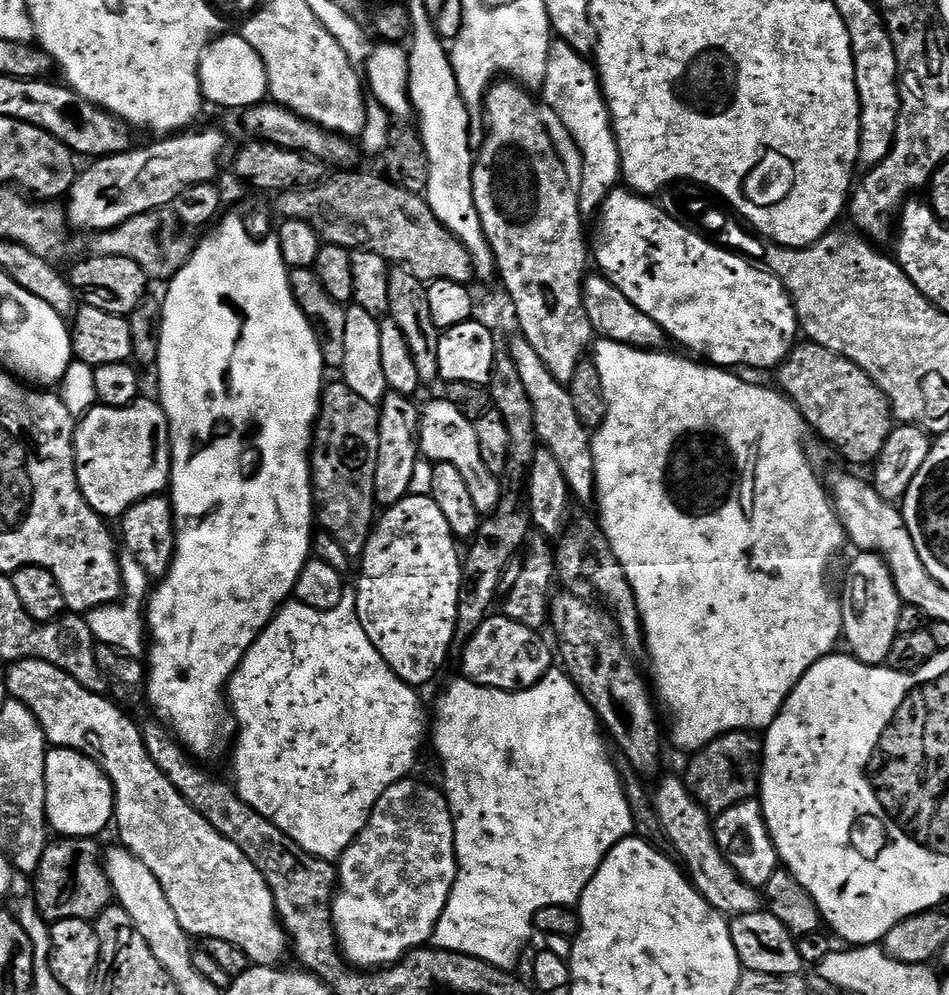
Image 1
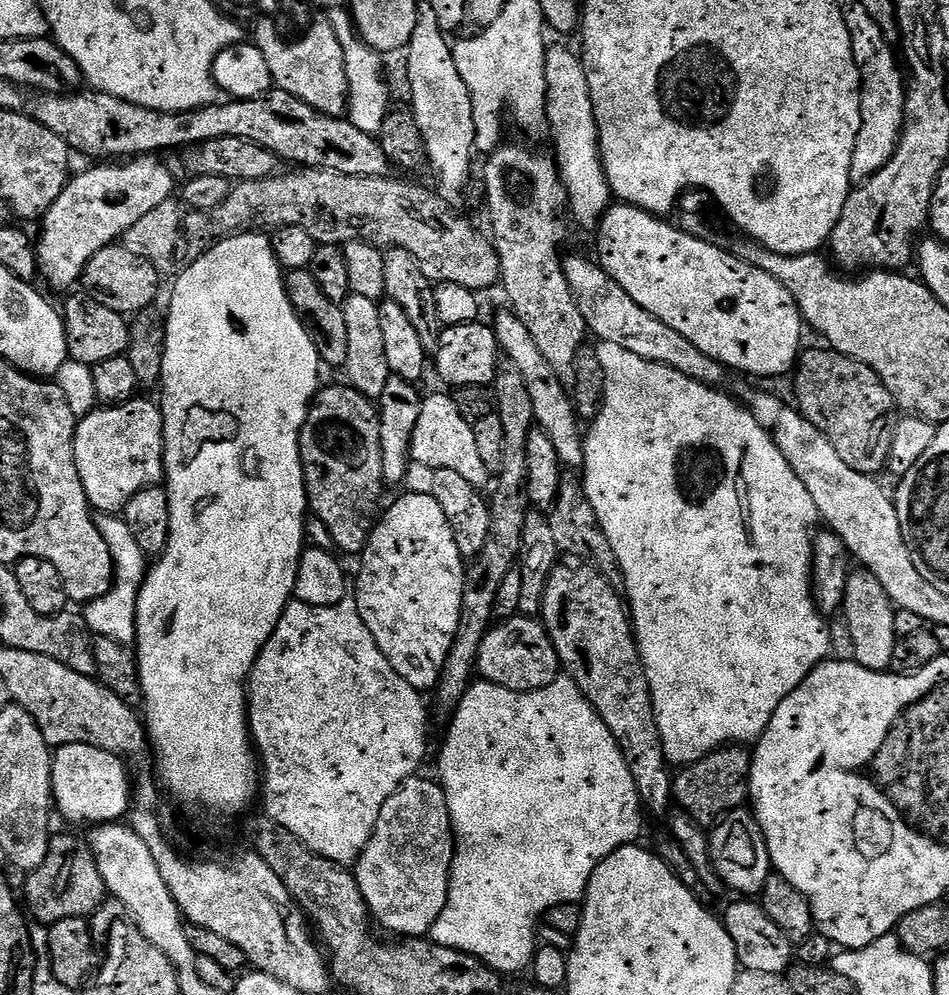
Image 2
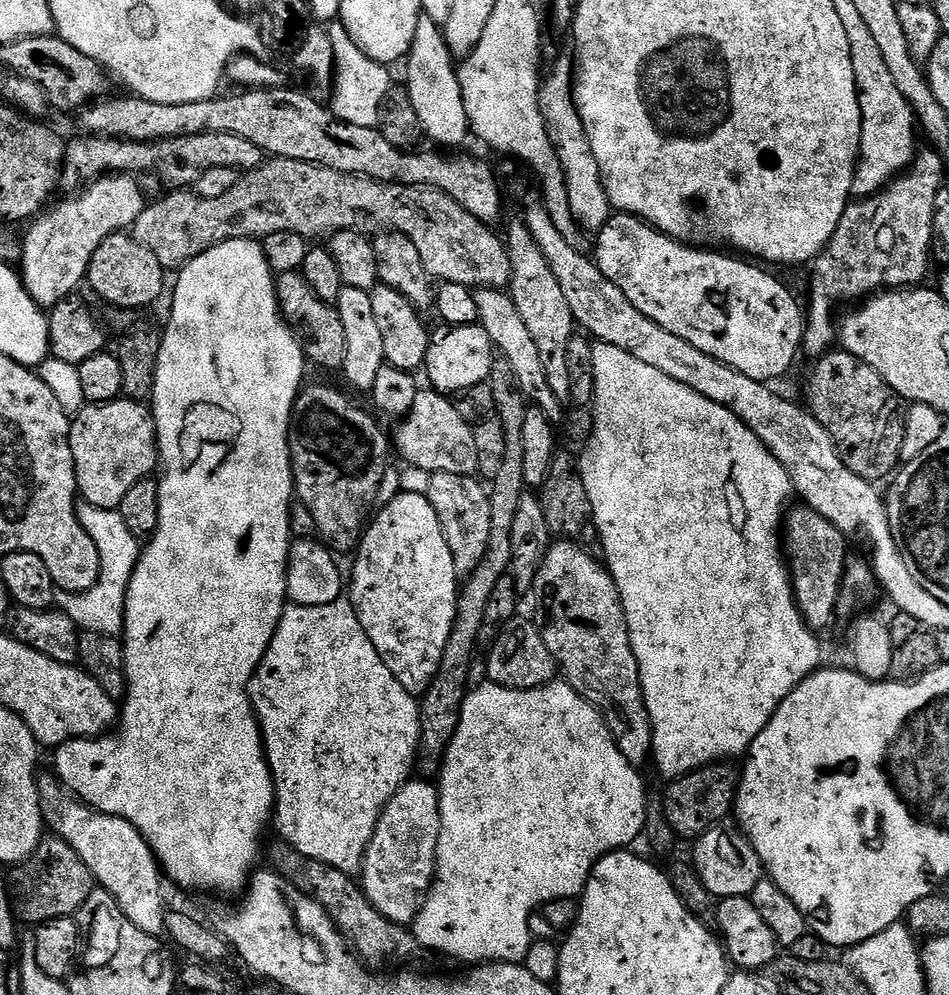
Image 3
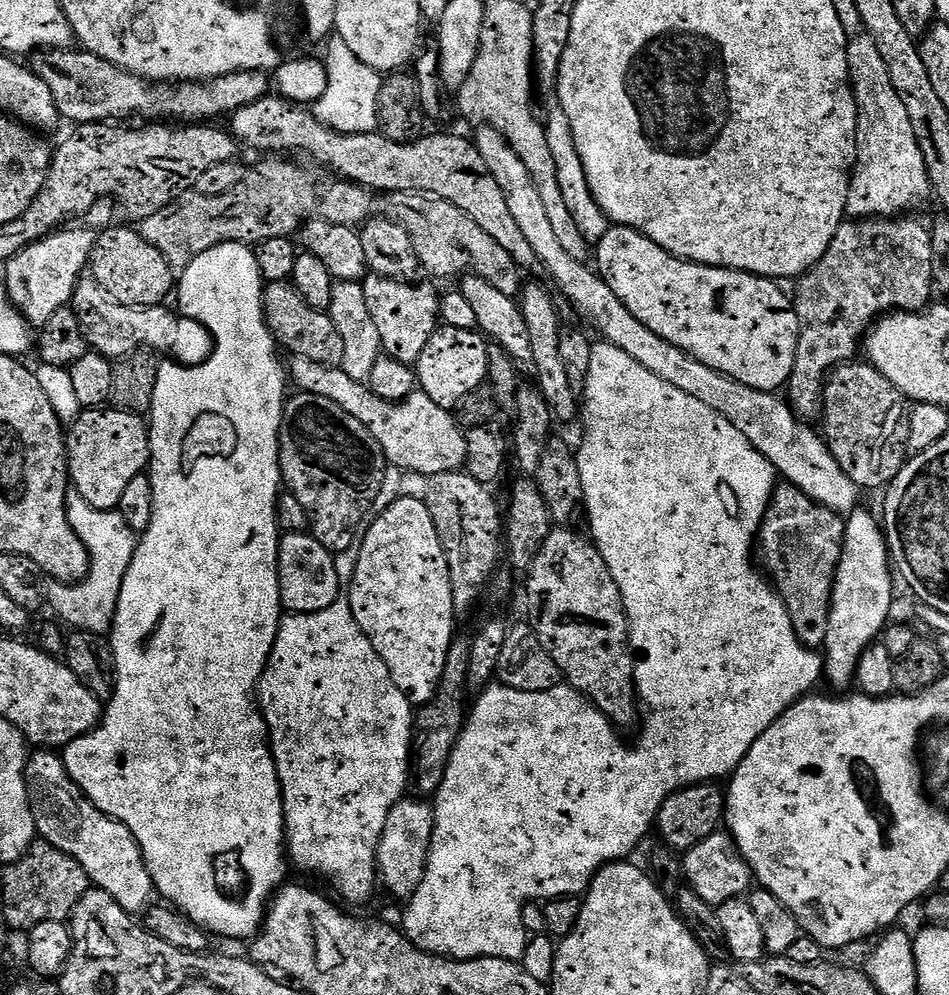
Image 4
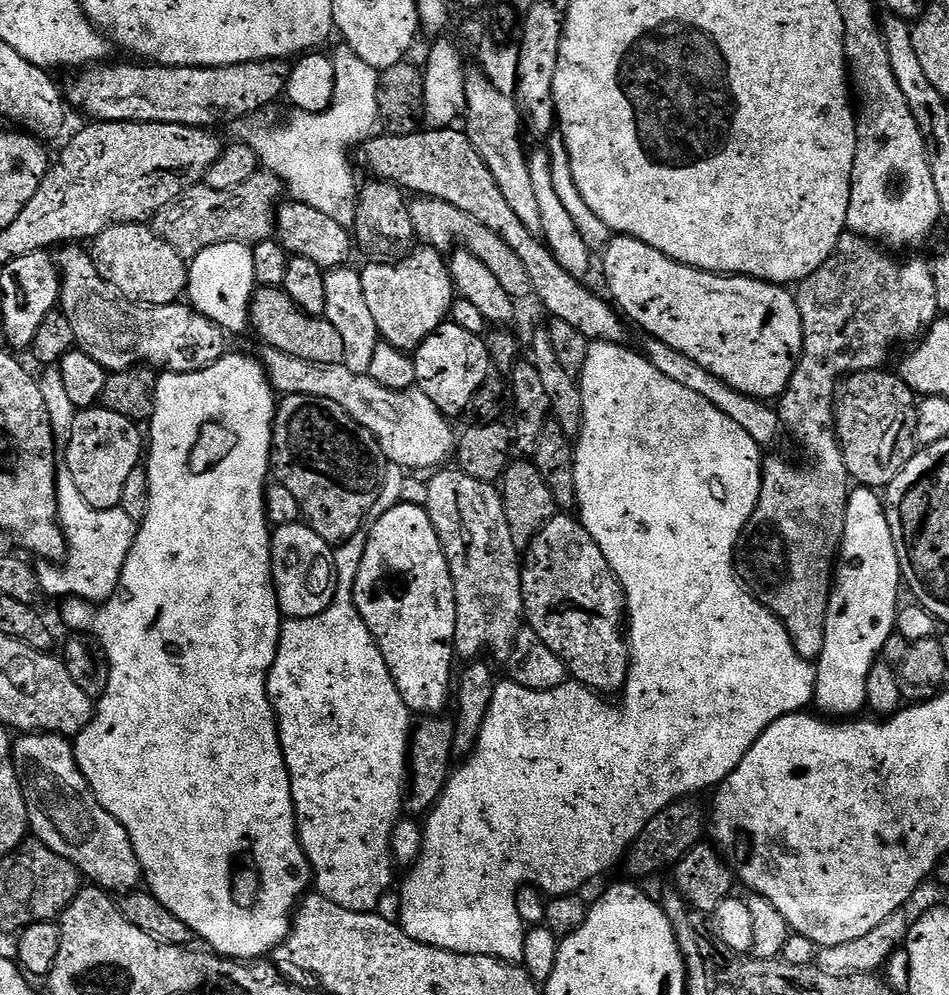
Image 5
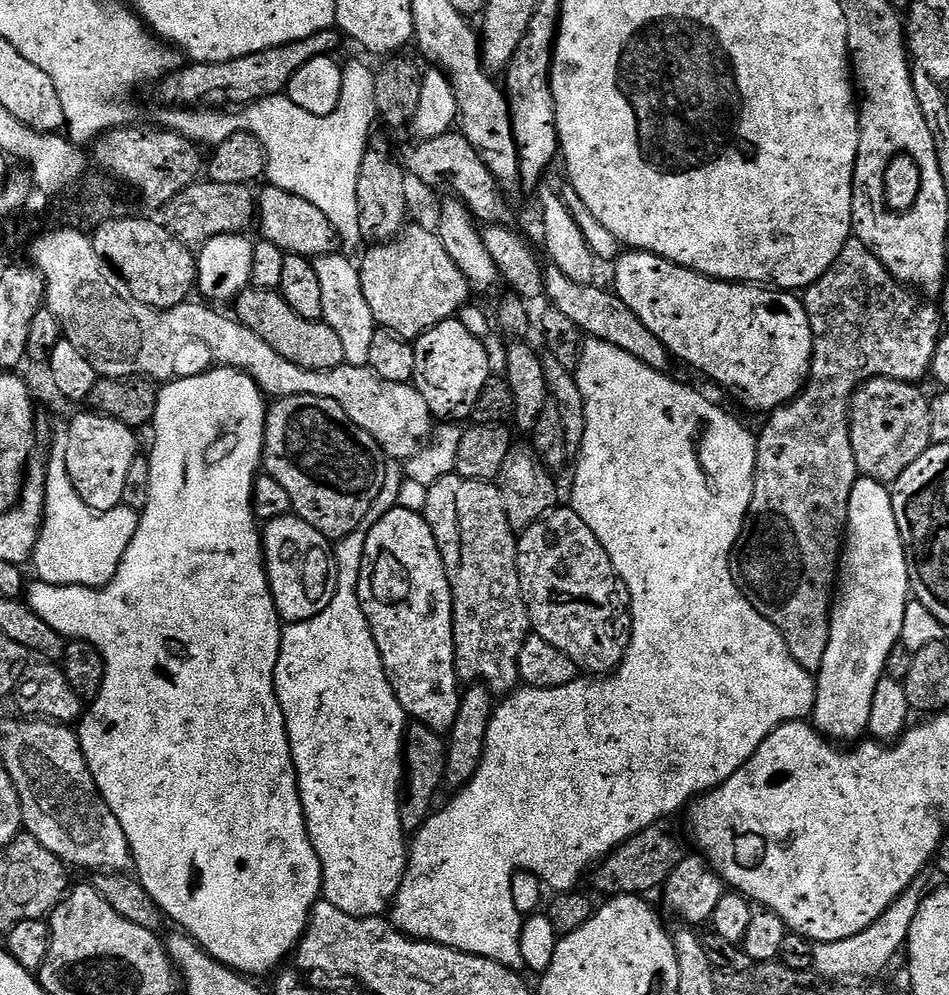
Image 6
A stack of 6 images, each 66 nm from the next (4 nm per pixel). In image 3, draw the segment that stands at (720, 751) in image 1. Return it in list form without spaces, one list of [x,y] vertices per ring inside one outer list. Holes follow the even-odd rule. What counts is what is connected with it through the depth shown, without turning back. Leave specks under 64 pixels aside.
[[[717,762],[708,764],[689,776],[682,776],[671,781],[668,792],[672,797],[666,800],[668,809],[668,821],[672,823],[672,829],[676,831],[677,837],[684,836],[689,842],[705,836],[711,828],[717,824],[725,823],[728,815],[733,815],[736,807],[736,798],[740,790],[741,773],[737,765],[732,762]]]

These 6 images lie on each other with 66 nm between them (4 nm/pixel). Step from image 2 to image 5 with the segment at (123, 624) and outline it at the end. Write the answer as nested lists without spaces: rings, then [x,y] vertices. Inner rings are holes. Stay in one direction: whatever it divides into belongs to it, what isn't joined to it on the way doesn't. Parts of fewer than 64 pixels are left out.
[[[67,466],[57,467],[56,497],[58,498],[58,514],[60,526],[64,529],[64,537],[68,539],[68,554],[63,563],[42,562],[37,565],[40,589],[45,597],[60,596],[59,598],[75,598],[89,602],[103,602],[111,598],[120,587],[120,575],[124,573],[124,563],[136,540],[138,531],[137,521],[130,518],[123,508],[107,508],[98,510],[82,498],[82,490],[74,483]]]

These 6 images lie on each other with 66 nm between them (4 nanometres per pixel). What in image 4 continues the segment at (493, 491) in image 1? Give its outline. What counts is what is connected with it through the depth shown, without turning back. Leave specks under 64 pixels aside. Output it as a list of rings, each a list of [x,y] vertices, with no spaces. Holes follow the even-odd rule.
[[[308,366],[308,372],[312,374],[308,386],[316,386],[316,394],[330,398],[330,402],[338,402],[338,406],[344,408],[344,400],[348,400],[344,392],[360,392],[360,396],[368,396],[368,404],[364,404],[364,416],[356,417],[362,426],[370,430],[370,434],[374,434],[389,465],[397,464],[400,467],[398,469],[404,472],[417,472],[429,478],[443,472],[461,471],[467,465],[468,437],[465,429],[449,409],[438,406],[438,402],[434,402],[434,398],[425,392],[416,390],[400,403],[392,403],[372,392],[367,383],[350,378],[340,366]]]

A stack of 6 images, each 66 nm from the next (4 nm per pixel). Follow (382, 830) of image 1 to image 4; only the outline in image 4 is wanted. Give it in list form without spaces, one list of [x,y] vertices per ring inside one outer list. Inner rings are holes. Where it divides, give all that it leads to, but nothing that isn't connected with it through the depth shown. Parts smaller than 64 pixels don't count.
[[[405,798],[390,810],[390,818],[386,820],[386,830],[380,839],[376,851],[376,863],[382,884],[396,896],[411,897],[418,890],[424,875],[428,870],[428,851],[434,838],[434,822],[436,813],[433,805],[427,799]]]

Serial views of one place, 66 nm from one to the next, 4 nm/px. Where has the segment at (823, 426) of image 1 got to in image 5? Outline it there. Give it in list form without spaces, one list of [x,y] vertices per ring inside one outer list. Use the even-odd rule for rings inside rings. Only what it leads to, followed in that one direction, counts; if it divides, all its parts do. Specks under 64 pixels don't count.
[[[888,370],[853,372],[843,377],[842,383],[838,388],[838,395],[836,398],[836,436],[840,440],[840,449],[844,455],[844,461],[846,462],[846,470],[848,471],[848,475],[853,481],[855,481],[857,485],[871,488],[873,490],[887,489],[888,485],[894,482],[894,478],[898,478],[900,471],[902,471],[902,469],[904,469],[907,464],[912,461],[913,456],[915,456],[918,451],[918,441],[916,434],[917,405],[917,393],[913,392],[912,389],[900,379],[899,375],[892,373],[891,376],[891,374],[888,373]]]

